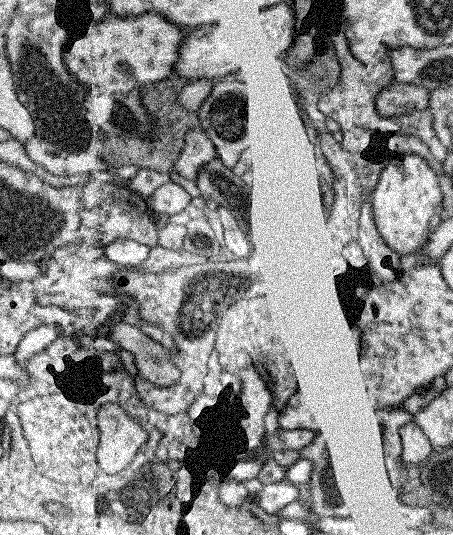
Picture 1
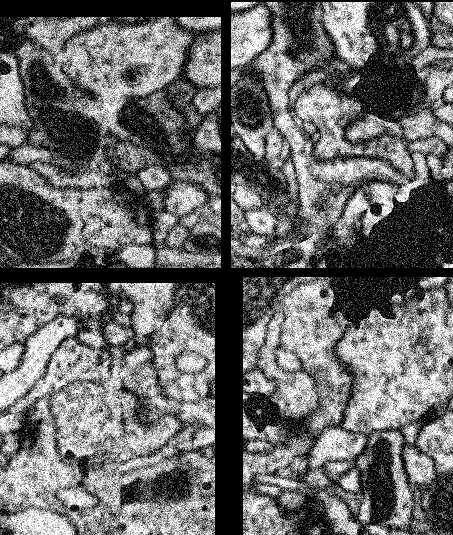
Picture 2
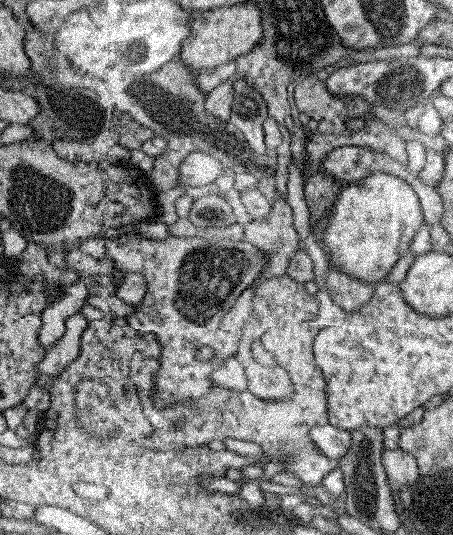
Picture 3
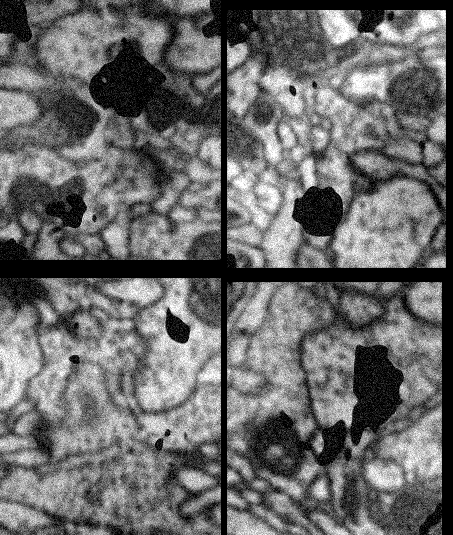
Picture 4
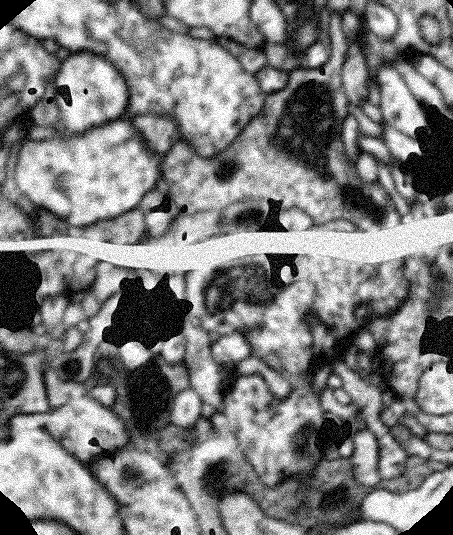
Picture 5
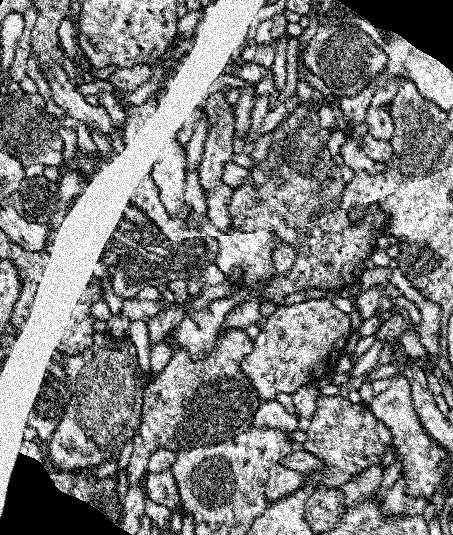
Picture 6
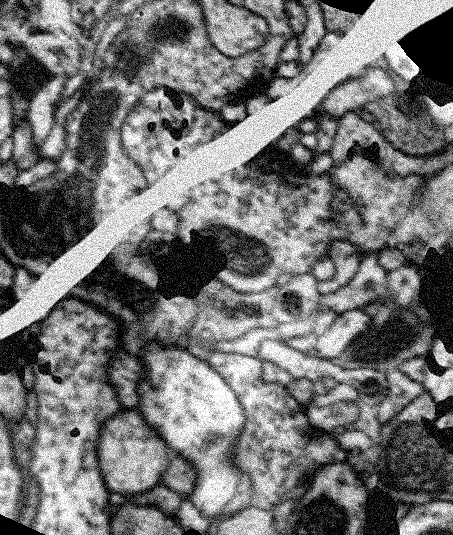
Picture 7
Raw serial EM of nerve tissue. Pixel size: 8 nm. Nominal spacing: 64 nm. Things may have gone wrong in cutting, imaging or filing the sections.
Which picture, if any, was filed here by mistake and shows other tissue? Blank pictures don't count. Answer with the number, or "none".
6

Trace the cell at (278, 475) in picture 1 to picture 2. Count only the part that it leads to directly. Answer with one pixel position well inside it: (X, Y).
(318, 480)

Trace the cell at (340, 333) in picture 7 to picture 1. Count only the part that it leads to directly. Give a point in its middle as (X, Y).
(171, 199)

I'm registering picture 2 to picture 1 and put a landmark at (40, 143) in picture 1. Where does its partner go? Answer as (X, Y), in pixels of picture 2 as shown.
(46, 147)

